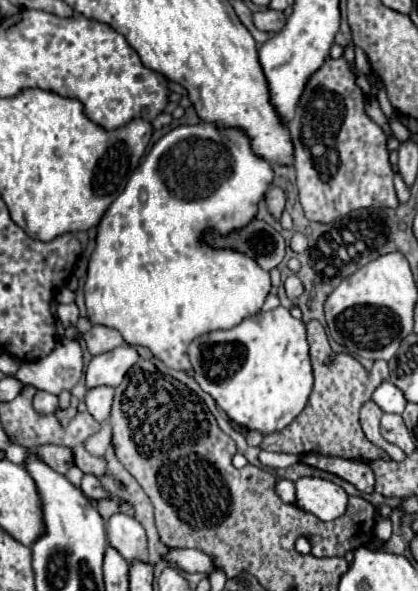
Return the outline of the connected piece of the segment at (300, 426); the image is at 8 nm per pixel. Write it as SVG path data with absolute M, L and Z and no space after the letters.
M311 320L307 324L307 340L309 340L309 356L315 372L315 386L309 396L309 402L305 410L281 432L269 434L263 438L261 448L269 452L287 452L287 454L305 454L305 452L317 452L323 456L341 456L349 460L361 460L371 462L375 458L387 458L387 454L373 446L359 424L359 410L361 406L371 398L373 390L387 380L387 362L381 364L379 372L373 368L367 372L353 356L333 352L325 334L325 328Z

